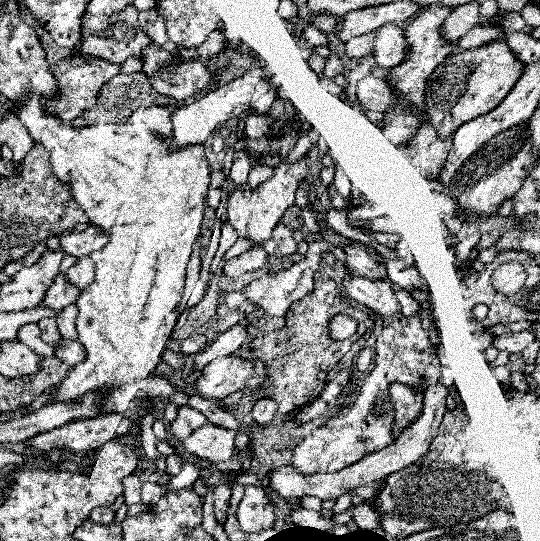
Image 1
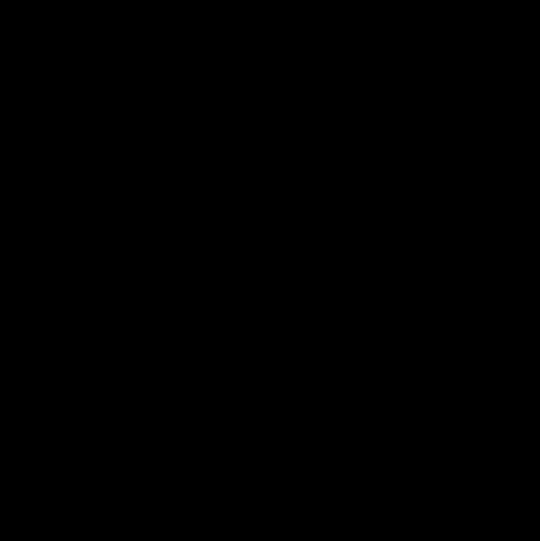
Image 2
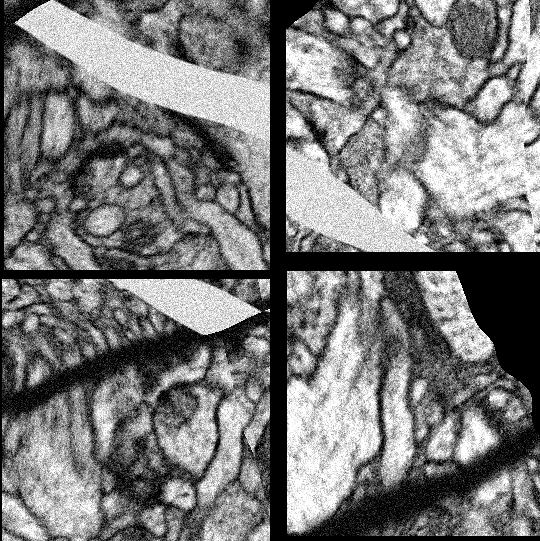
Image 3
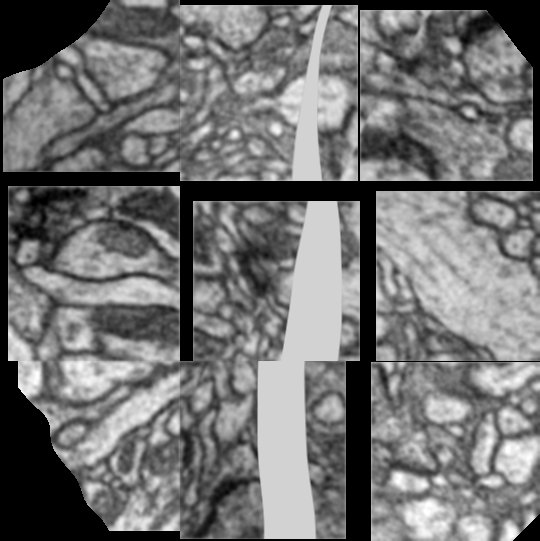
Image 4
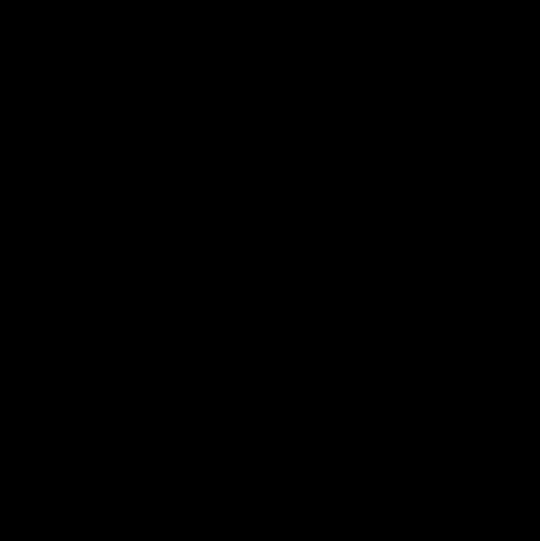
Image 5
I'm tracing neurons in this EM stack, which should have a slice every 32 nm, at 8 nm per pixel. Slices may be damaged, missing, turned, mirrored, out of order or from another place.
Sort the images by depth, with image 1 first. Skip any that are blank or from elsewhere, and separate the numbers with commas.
1, 3, 4

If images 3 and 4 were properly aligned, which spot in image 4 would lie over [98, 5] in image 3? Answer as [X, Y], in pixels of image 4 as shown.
[244, 401]

